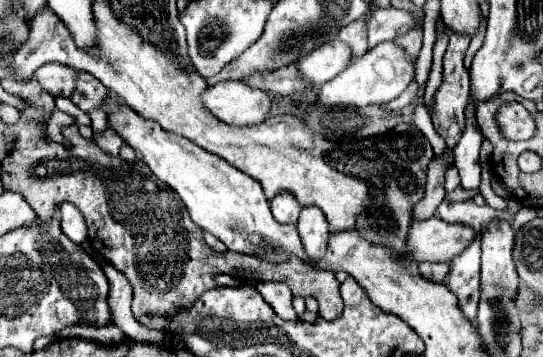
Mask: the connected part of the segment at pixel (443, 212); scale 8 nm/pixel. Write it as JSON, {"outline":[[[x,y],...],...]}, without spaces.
{"outline":[[[443,200],[443,204],[437,208],[437,214],[443,220],[469,224],[469,226],[479,230],[485,222],[495,218],[495,208],[491,208],[491,206],[477,206],[473,200],[465,200],[465,202]]]}

